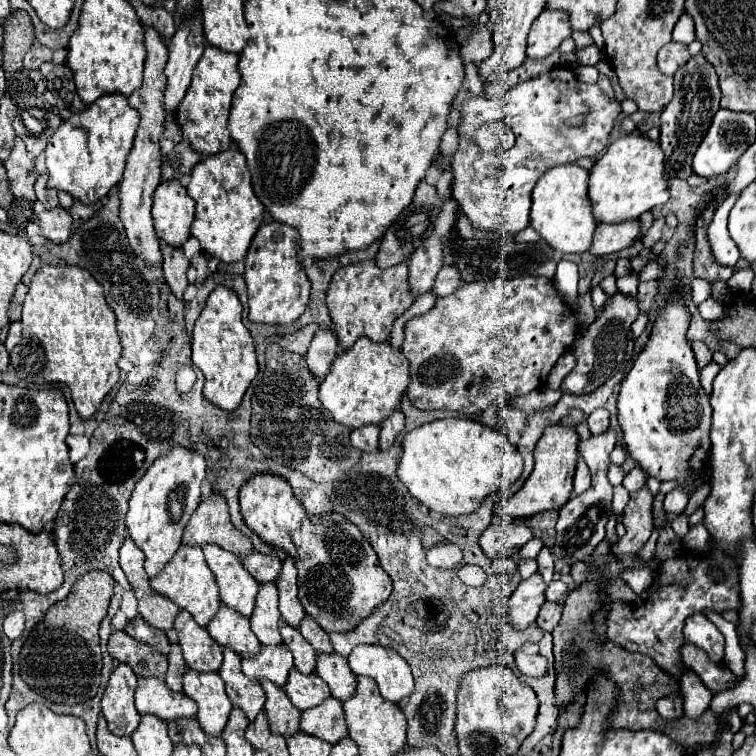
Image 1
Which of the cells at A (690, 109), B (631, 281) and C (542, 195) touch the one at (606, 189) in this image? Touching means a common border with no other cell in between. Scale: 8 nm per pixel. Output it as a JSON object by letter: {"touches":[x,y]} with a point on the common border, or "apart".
{"A":{"touches":[663,159]},"B":"apart","C":{"touches":[590,200]}}

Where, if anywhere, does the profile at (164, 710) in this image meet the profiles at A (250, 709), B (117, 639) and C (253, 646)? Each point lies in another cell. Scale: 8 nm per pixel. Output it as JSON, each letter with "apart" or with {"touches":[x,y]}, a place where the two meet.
{"A":"apart","B":{"touches":[152,677]},"C":"apart"}

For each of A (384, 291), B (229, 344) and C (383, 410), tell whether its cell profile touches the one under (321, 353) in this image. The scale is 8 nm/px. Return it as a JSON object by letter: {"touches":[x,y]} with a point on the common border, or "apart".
{"A":{"touches":[335,335]},"B":"apart","C":{"touches":[330,368]}}

